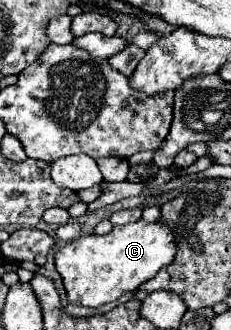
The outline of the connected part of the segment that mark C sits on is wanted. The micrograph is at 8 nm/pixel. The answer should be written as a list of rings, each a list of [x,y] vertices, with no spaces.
[[[127,223],[113,227],[107,235],[85,235],[67,243],[55,253],[55,265],[63,277],[67,299],[73,305],[99,307],[119,299],[125,293],[137,291],[139,285],[153,279],[163,267],[175,259],[175,237],[161,223]]]

